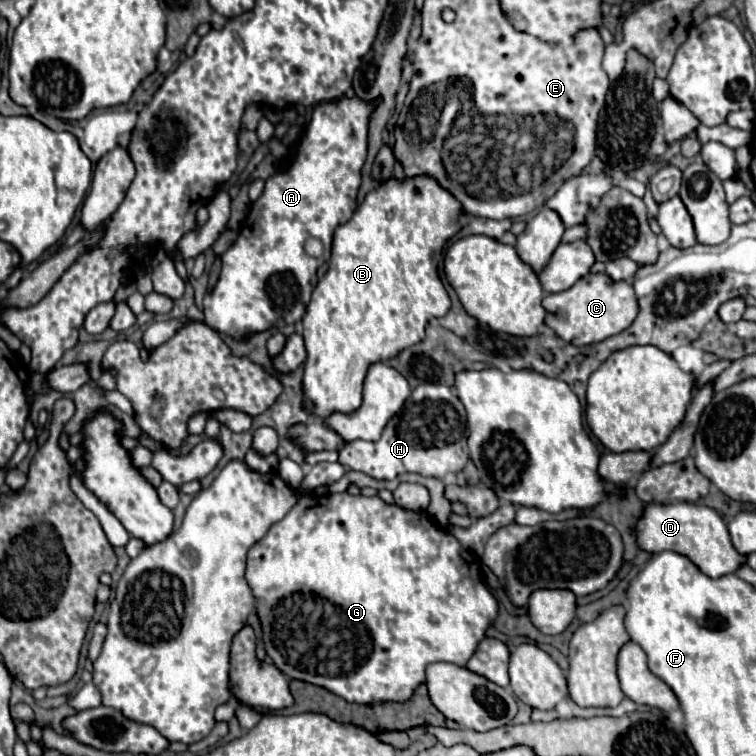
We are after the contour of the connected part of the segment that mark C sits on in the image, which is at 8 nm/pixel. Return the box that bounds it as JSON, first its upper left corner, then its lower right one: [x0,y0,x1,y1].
[542,273,638,347]

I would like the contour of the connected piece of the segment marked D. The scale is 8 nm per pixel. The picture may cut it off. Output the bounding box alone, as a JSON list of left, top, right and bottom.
[636,503,746,577]

